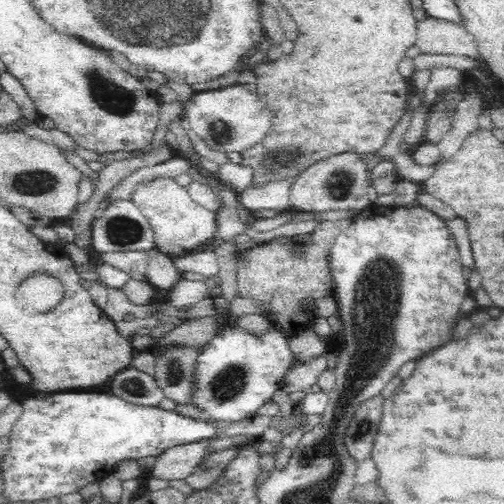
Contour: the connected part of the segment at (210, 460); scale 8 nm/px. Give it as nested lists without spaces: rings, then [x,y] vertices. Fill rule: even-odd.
[[[244,445],[224,448],[224,450],[206,455],[203,461],[185,479],[195,490],[204,490],[220,478],[224,466],[234,460],[234,457],[244,448]]]

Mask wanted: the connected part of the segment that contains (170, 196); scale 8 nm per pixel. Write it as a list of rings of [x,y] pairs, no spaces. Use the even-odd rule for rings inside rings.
[[[162,177],[138,187],[133,201],[147,218],[154,233],[155,247],[170,257],[177,258],[192,253],[195,248],[206,246],[217,235],[217,213],[190,196],[187,187],[176,183],[174,178]]]

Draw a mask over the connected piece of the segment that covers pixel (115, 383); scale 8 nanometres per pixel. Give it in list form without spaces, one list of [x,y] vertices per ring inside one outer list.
[[[134,367],[126,368],[114,376],[110,390],[128,402],[144,406],[158,405],[166,397],[165,388],[158,384],[154,374]]]

